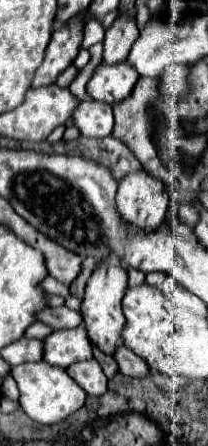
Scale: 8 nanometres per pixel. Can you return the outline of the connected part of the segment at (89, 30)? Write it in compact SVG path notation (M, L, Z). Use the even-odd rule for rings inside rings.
M88 20L86 26L84 26L84 42L82 42L82 48L90 48L92 44L98 44L104 40L104 26L100 20Z

